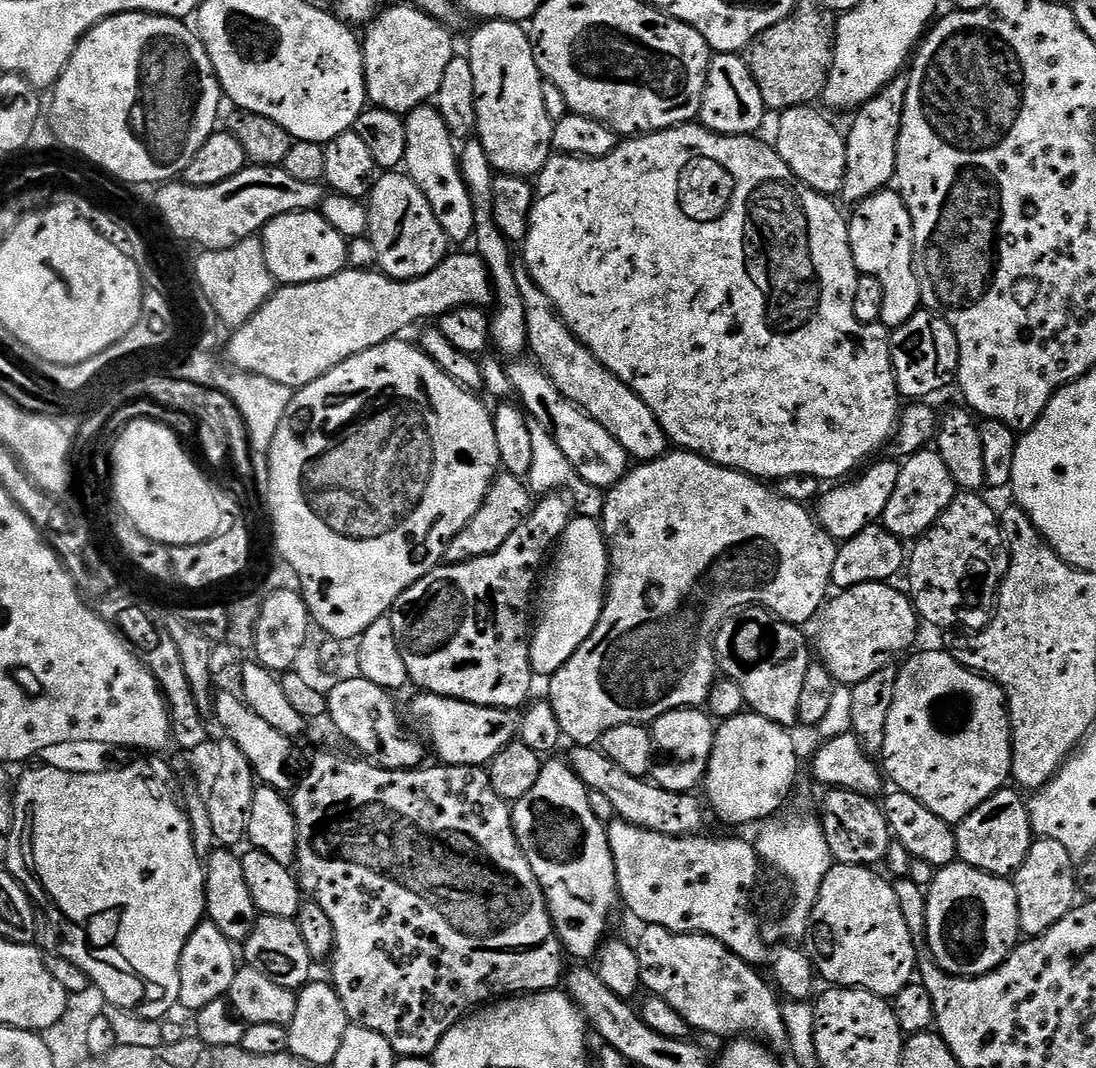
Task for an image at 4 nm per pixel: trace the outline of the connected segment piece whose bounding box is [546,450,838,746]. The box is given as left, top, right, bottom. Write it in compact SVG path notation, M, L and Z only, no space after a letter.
M669 450L656 460L645 460L629 467L627 474L621 478L620 483L607 489L604 501L604 513L602 515L602 527L604 540L608 543L608 590L604 598L604 609L598 618L598 626L574 650L570 659L561 666L557 672L547 681L548 694L546 701L554 710L554 716L558 720L558 726L563 735L573 745L587 744L599 745L601 738L614 726L623 724L651 725L662 714L679 708L700 708L707 705L708 697L712 692L712 686L718 680L716 667L716 631L724 623L728 613L749 606L767 608L773 616L784 620L788 624L804 626L804 623L825 607L830 596L832 583L832 571L834 570L834 558L838 547L837 541L832 539L821 526L816 523L815 515L808 512L800 504L771 492L767 483L761 482L755 476L748 476L745 472L735 472L732 468L723 468L712 460L707 460L698 452L687 450Z

